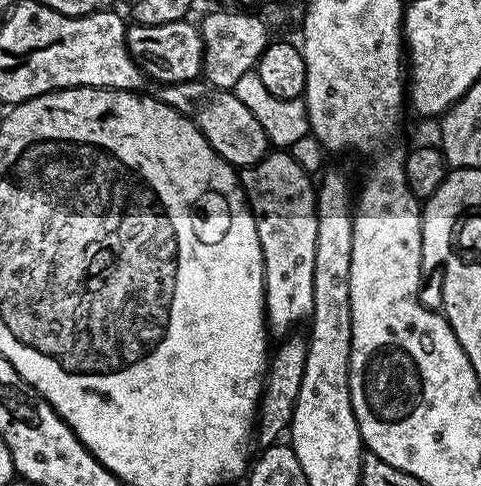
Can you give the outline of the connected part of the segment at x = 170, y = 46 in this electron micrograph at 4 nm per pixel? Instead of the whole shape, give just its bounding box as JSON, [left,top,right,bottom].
[125,19,203,85]

